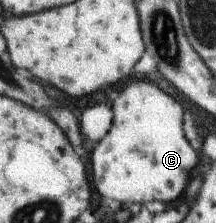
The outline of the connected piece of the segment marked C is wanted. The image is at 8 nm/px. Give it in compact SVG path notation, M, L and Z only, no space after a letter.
M135 81L129 85L117 99L113 106L113 128L91 153L91 167L95 187L111 199L119 199L123 206L131 203L144 204L150 201L175 201L179 199L185 189L189 187L191 171L199 165L199 153L193 149L185 135L185 109L179 101L175 101L169 93L159 89L149 81Z

